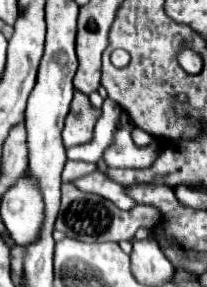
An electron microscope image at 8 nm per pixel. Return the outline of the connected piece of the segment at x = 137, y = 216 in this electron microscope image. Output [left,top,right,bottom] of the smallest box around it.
[55,183,159,243]

